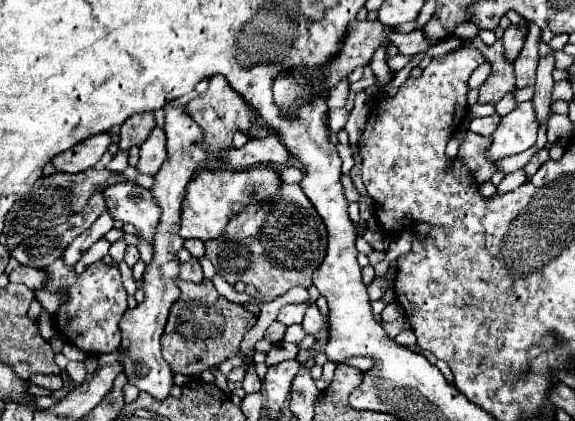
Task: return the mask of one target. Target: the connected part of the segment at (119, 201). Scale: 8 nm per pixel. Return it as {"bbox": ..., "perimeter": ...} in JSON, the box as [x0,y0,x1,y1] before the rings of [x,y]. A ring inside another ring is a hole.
{"bbox":[104,184,160,242],"perimeter":[[[114,184],[104,190],[104,198],[106,208],[114,220],[136,226],[142,236],[152,242],[160,220],[160,210],[150,190],[144,190],[136,184]]]}

